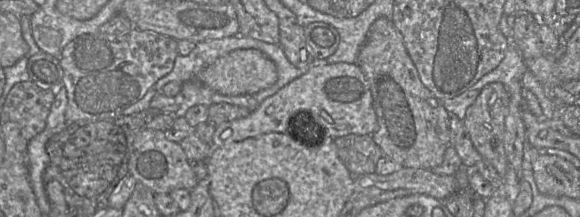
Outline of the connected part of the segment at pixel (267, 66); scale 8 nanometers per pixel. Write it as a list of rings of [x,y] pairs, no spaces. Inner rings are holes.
[[[257,49],[231,51],[197,74],[198,81],[226,96],[254,94],[270,87],[277,79],[278,72],[275,63]]]

